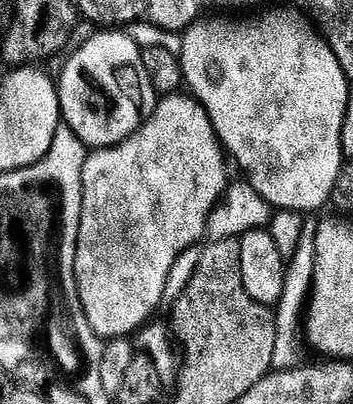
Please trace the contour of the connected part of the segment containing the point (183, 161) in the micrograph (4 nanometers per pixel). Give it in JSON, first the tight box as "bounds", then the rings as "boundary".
{"bounds":[74,92,228,339],"boundary":[[[186,92],[165,95],[154,107],[149,118],[139,126],[138,131],[132,136],[128,136],[118,146],[103,146],[87,153],[82,173],[82,215],[80,216],[80,232],[76,244],[74,279],[78,285],[78,298],[82,302],[84,316],[88,320],[92,332],[98,334],[101,339],[130,338],[155,317],[154,309],[161,301],[163,302],[166,295],[166,284],[170,279],[172,264],[176,264],[176,260],[185,250],[195,249],[203,241],[201,238],[207,237],[212,212],[221,203],[226,193],[228,185],[226,162],[228,163],[228,155],[222,149],[222,143],[219,142],[216,132],[212,128],[212,120],[208,116],[208,112],[198,103],[197,98]]]}

